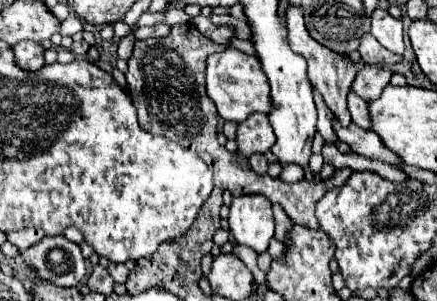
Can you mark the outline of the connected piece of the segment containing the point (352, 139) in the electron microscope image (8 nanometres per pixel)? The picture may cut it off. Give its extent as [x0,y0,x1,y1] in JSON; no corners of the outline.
[334,120,404,166]

